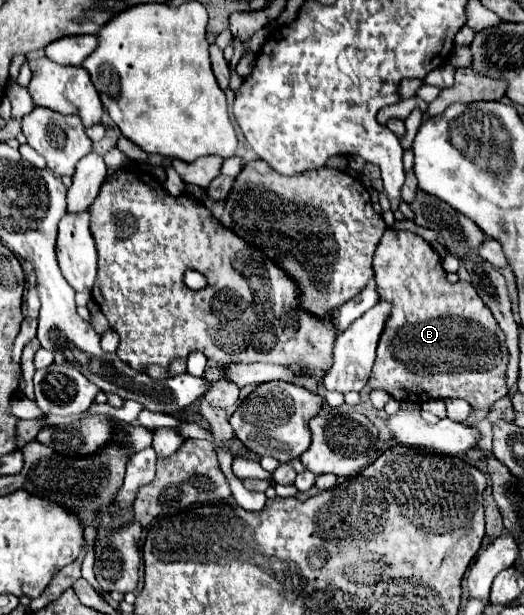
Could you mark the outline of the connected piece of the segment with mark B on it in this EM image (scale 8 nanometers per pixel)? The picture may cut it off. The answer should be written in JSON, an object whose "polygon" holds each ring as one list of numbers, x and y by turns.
{"polygon":[[386,229,374,253,374,281,382,301,392,305,390,317,378,341,378,355,370,375,370,389,384,389,394,399,422,403,426,399,464,397,474,409,488,409,494,401,508,395,504,367,508,351,500,327,472,283,450,283,442,267,442,257,428,241,410,231]]}

